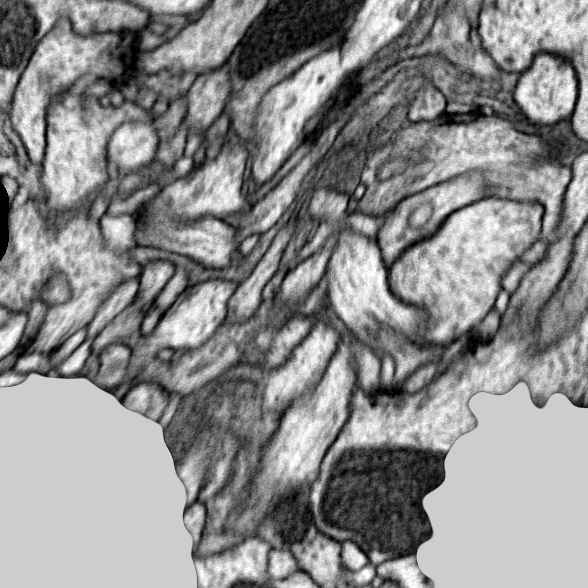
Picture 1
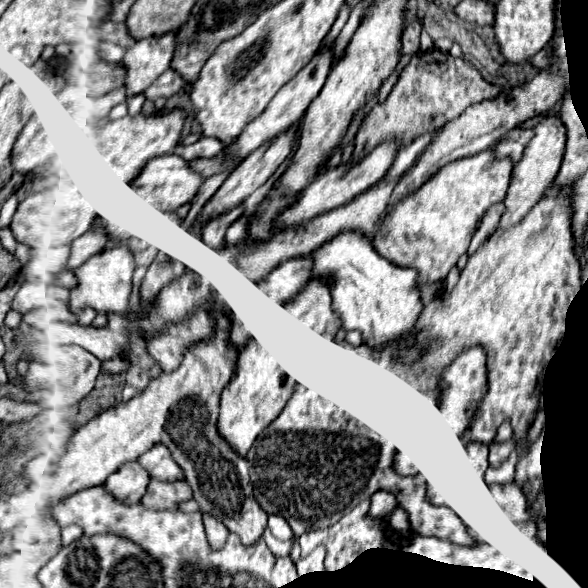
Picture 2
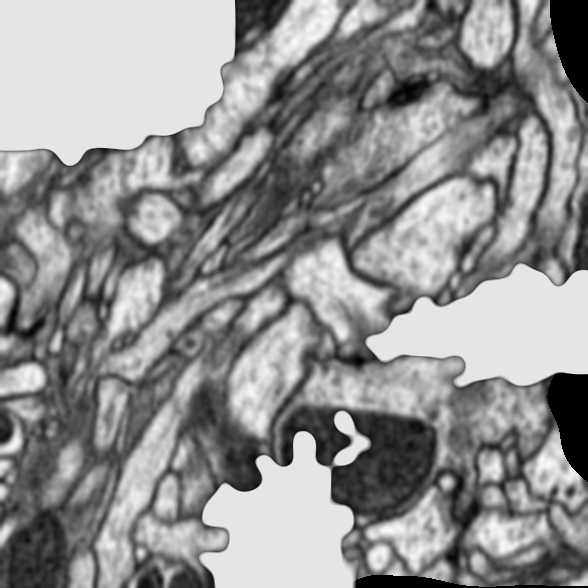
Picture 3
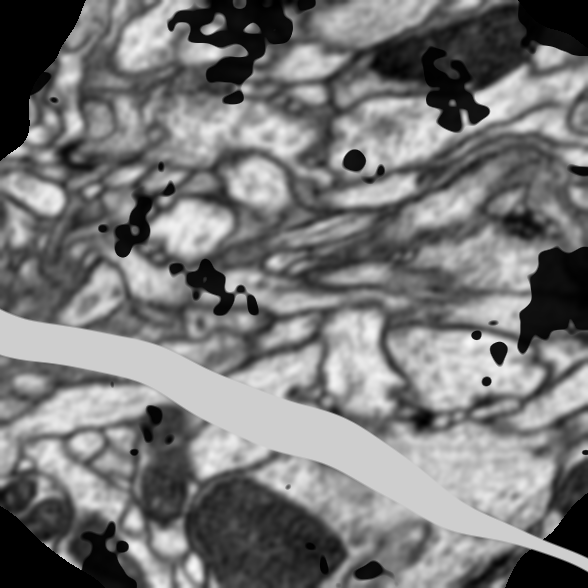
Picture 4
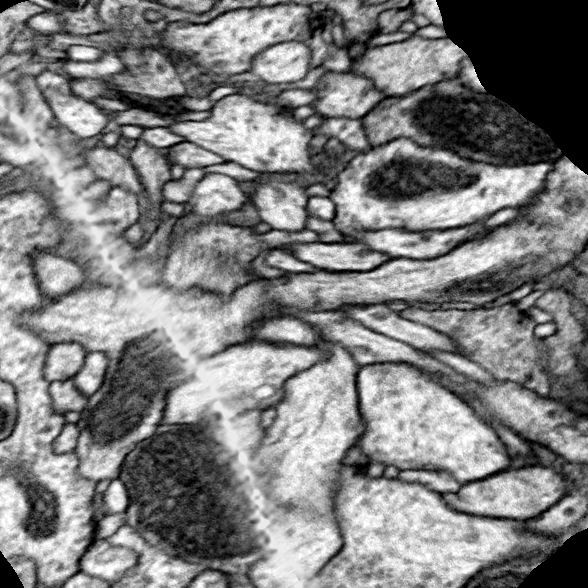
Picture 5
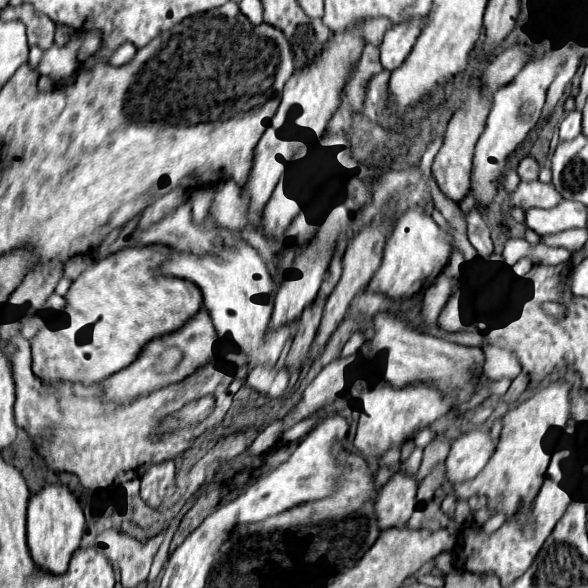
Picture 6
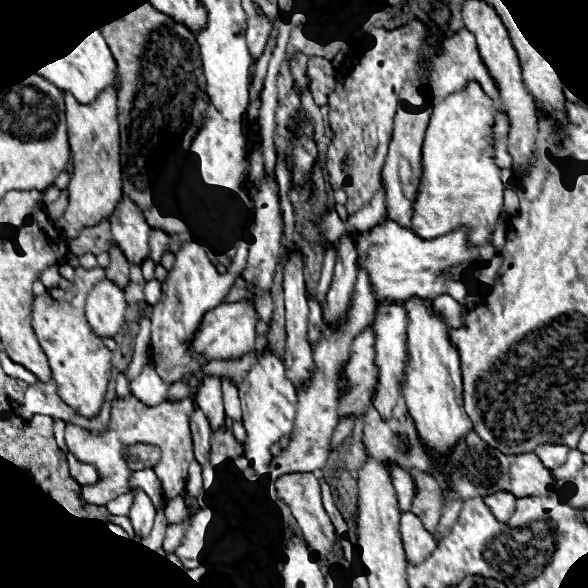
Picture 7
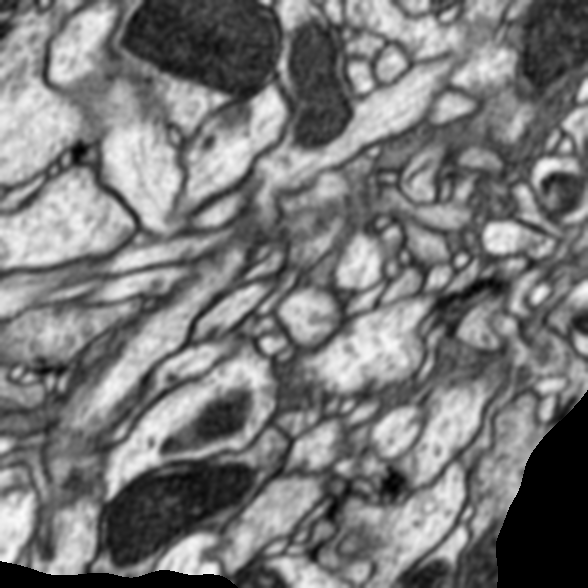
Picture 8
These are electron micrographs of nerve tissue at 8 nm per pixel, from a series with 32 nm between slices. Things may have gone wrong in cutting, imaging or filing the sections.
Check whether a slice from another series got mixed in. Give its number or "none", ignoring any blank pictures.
none

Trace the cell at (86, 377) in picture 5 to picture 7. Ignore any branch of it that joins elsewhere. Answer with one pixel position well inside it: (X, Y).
(403, 485)

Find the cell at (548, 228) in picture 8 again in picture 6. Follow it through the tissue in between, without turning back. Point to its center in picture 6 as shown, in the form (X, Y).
(531, 194)

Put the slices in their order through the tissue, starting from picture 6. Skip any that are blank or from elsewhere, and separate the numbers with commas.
6, 1, 7, 3, 4, 2, 8, 5

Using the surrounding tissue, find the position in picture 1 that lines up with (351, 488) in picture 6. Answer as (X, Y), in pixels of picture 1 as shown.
(252, 102)

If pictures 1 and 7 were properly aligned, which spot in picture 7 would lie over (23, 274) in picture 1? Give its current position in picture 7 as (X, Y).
(108, 469)

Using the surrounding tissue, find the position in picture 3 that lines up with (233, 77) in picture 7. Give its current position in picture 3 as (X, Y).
(307, 34)

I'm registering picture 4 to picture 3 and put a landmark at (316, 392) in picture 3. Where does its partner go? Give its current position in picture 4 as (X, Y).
(268, 473)

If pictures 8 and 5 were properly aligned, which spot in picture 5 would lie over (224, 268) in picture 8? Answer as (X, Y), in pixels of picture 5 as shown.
(314, 287)

